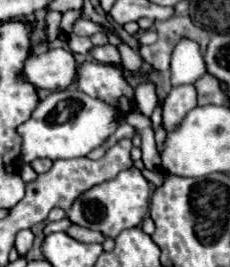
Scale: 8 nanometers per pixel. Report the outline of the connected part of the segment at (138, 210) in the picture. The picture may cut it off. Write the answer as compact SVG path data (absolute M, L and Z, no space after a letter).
M131 166L123 172L119 172L113 180L101 182L101 184L89 188L87 192L83 192L73 202L67 216L77 226L85 226L85 228L101 232L103 236L117 238L123 230L135 228L143 222L143 218L149 212L149 196L151 196L149 182L145 180L145 176L135 166Z

